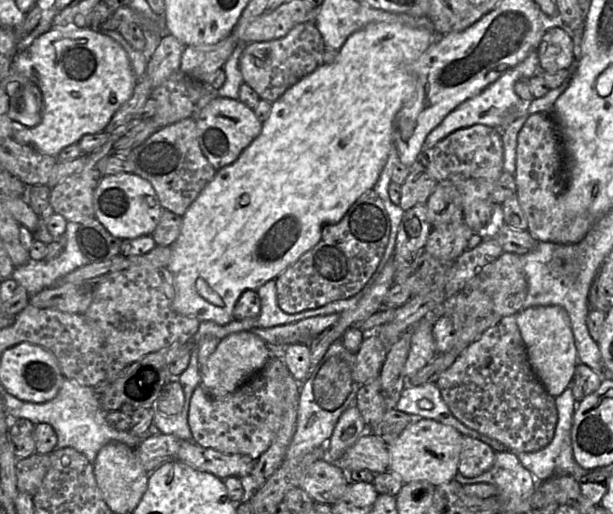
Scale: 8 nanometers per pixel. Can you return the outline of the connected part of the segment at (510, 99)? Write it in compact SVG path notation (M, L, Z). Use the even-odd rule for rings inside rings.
M532 51L521 63L514 68L506 71L496 81L491 83L488 87L482 90L479 94L466 100L453 111L451 111L444 120L436 126L426 137L424 148L432 147L440 140L446 138L452 132L473 126L475 124L483 124L497 129L504 128L502 131L503 143L503 169L506 172L514 175L516 172L516 153L518 134L524 123L530 115L537 112L551 113L557 98L567 89L571 80L573 79L573 71L576 60L573 61L570 69L570 75L566 80L556 89L550 89L546 95L540 98L534 98L532 101L525 101L521 99L515 92L514 85L520 78L531 78L539 71L539 57L538 51Z

